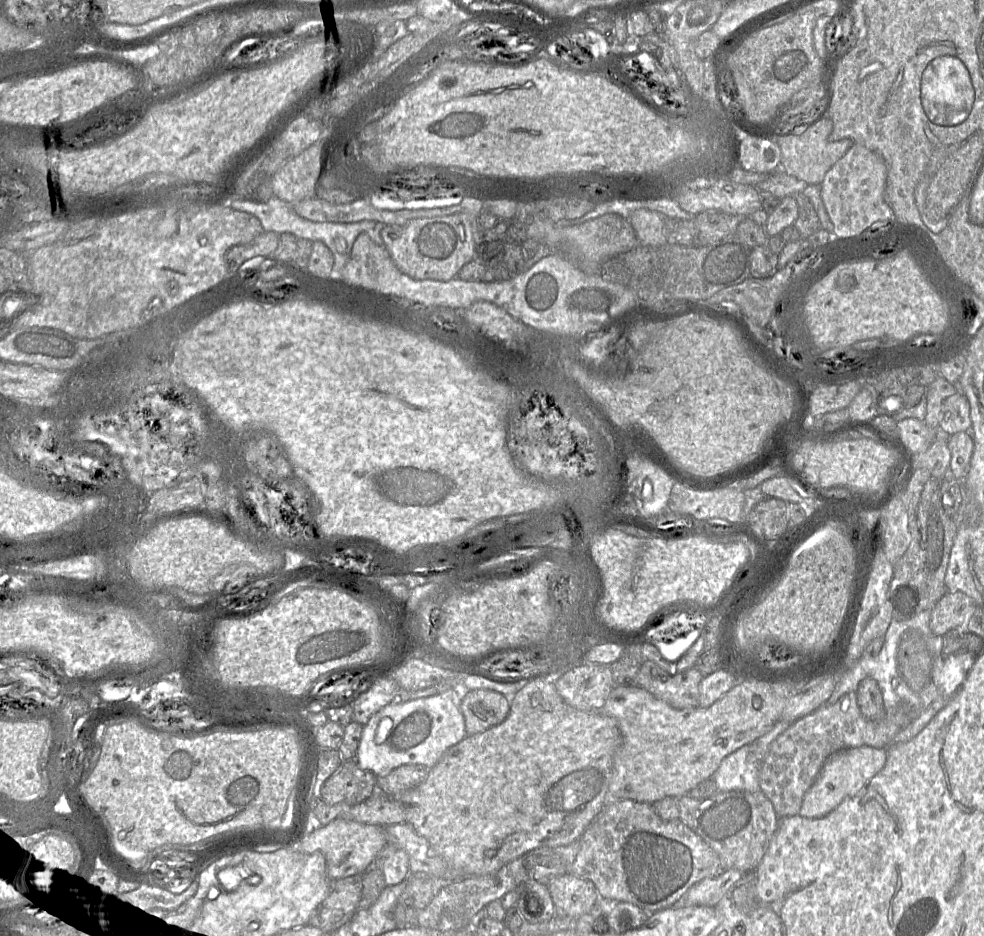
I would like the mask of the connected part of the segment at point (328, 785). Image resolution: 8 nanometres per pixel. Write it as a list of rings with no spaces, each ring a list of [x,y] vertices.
[[[355,760],[343,764],[324,782],[321,800],[327,804],[355,805],[377,791],[377,777],[359,767]]]

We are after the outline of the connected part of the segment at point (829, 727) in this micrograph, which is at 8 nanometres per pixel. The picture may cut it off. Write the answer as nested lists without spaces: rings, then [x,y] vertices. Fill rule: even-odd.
[[[848,692],[832,704],[824,703],[813,713],[792,722],[769,746],[759,768],[761,791],[772,803],[779,818],[799,815],[803,797],[816,780],[824,762],[833,753],[853,747],[872,746],[887,749],[895,735],[909,722],[908,708],[900,708],[894,715],[879,720],[867,719],[860,711],[856,692]]]

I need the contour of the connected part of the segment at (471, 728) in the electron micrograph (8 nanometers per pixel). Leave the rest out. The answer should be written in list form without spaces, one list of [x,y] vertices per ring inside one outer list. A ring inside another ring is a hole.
[[[476,689],[464,694],[460,709],[467,735],[474,735],[503,722],[509,714],[510,702],[499,692]]]

